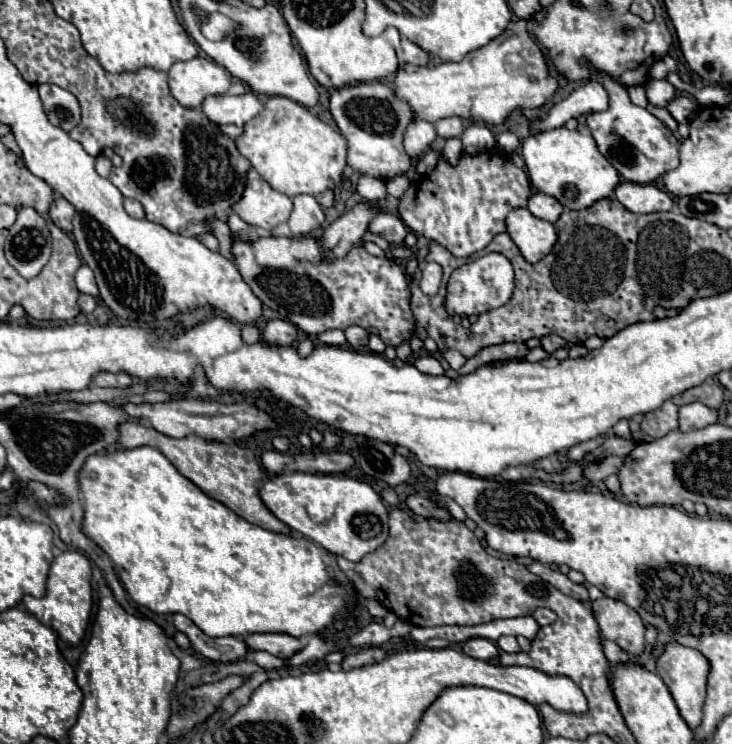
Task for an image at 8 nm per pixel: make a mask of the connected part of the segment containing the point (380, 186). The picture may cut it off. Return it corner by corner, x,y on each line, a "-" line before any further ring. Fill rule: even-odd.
361,176
357,182
357,192
365,198
365,200
381,200
385,196
385,184
377,178
367,178

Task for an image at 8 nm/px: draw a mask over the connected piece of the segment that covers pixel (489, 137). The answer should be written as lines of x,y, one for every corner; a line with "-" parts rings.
471,124
465,128
463,136
463,152
465,154
481,154
481,150
493,150
495,148
495,136
485,124

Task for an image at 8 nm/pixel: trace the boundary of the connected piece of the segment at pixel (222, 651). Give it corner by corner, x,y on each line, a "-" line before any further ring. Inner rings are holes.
175,614
173,624
179,632
187,634
191,640
191,648
199,654
203,654
209,660
215,662
235,662
241,660
247,654
247,646
243,640
235,636
223,636
223,638
211,638
203,630
199,630
187,616

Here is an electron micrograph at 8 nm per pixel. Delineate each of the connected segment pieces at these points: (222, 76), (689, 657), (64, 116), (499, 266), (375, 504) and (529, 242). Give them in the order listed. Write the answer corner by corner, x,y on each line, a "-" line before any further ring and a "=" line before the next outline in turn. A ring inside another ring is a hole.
193,58
177,62
169,68
169,88
173,98
187,108
199,108
205,96
225,94
231,86
231,76
225,68
209,58
=
669,642
665,646
665,652
657,658
657,674
663,678
669,692
673,694
675,704
681,716
685,718
685,722
689,724
689,728
695,728
701,722
701,708
705,702
705,694
707,694
709,670
711,670
709,660
699,650
683,646
679,642
=
39,84
37,86
45,114
53,126
71,132
81,122
81,108
77,98
55,84
=
485,254
469,264
463,264
451,274
447,282
447,296
445,296
445,310
449,316
461,314
483,314
493,308
507,304
513,296
513,266
503,254
=
305,472
279,474
261,486
259,496
285,526
351,562
359,562
387,538
387,508
381,496
367,482
357,478
=
515,208
509,212
507,234
529,264
535,264
543,256
547,256
557,240
553,224
535,218
527,208

